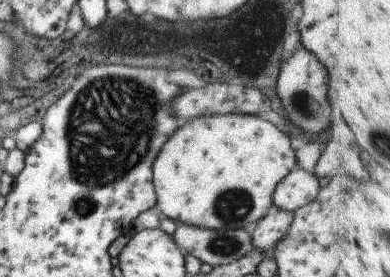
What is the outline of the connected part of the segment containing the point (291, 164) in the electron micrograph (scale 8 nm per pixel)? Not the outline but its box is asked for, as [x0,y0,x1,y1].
[152,113,296,229]

